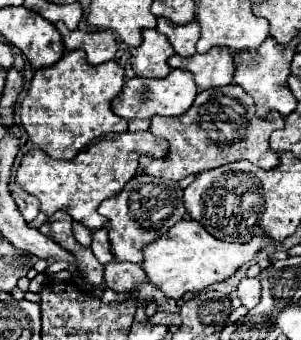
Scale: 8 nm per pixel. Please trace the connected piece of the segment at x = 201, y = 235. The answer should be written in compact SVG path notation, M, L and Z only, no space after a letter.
M182 219L174 227L176 229L172 229L168 235L160 239L154 239L142 251L144 255L142 269L148 277L148 283L156 285L170 299L180 299L186 291L198 293L216 281L232 277L240 265L248 263L256 255L256 251L266 245L266 237L252 237L248 243L220 241L212 237L194 219Z

